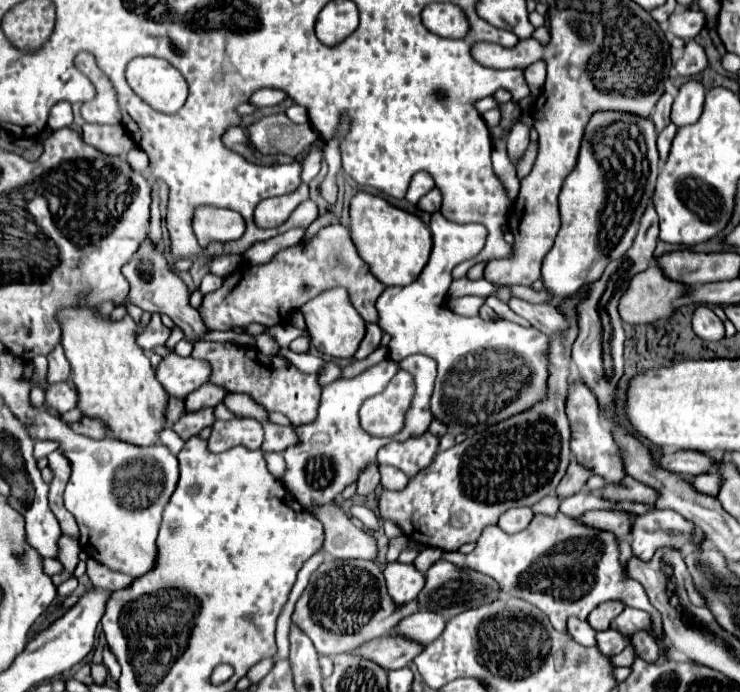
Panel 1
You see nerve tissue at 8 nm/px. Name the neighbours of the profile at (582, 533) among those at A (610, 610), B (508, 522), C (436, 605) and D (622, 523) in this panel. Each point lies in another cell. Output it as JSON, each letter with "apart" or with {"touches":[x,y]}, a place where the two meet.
{"A":{"touches":[603,602]},"B":{"touches":[516,531]},"C":{"touches":[474,571]},"D":{"touches":[597,529]}}

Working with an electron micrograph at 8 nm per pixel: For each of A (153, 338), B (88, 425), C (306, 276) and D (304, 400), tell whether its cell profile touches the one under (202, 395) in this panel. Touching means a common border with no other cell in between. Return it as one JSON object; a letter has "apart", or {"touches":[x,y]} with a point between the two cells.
{"A":"apart","B":"apart","C":"apart","D":{"touches":[217,385]}}

